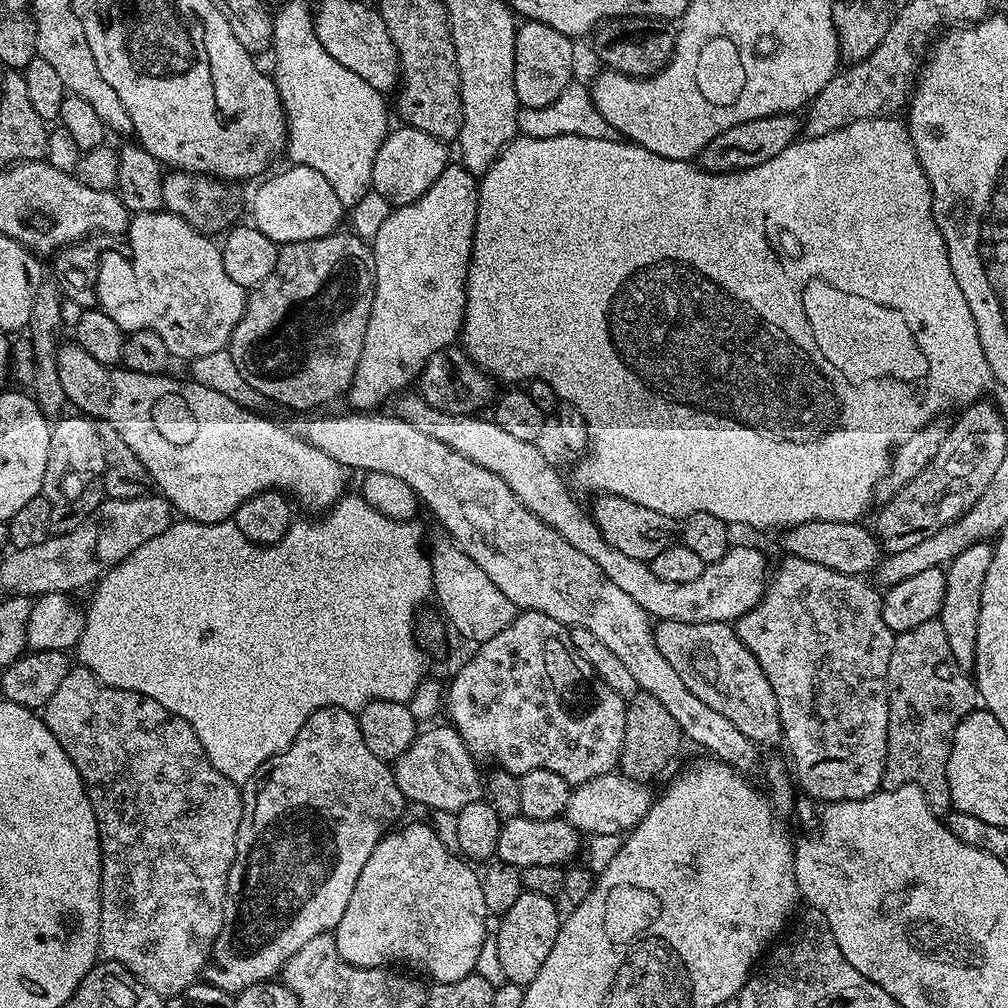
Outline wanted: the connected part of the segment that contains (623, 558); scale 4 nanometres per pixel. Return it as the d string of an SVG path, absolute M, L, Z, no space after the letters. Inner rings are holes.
M400 394L395 397L395 416L410 422L410 426L415 426L420 433L427 434L430 438L438 438L438 442L443 442L446 446L458 450L458 454L462 454L464 458L470 458L470 462L478 462L478 466L486 466L486 470L490 470L490 474L498 474L498 478L502 478L502 482L506 482L506 486L510 486L514 498L518 498L518 502L522 502L522 506L526 506L526 510L530 514L534 514L542 523L550 526L562 538L566 538L566 542L570 542L570 546L574 546L574 550L582 550L582 554L586 554L586 558L593 560L602 570L602 574L606 574L606 578L610 578L610 582L614 582L614 586L618 586L618 590L622 590L622 594L630 594L630 598L634 598L634 602L638 602L638 606L642 606L642 610L646 610L649 617L655 618L657 621L677 620L678 622L722 622L727 624L739 620L764 597L766 572L764 576L764 556L758 549L729 547L726 555L718 558L718 562L704 565L702 575L694 578L694 582L666 582L666 578L658 578L658 574L651 572L645 561L630 558L627 554L622 554L622 550L614 550L614 546L610 546L610 542L606 542L606 538L602 538L598 526L592 521L591 515L585 510L585 507L583 510L568 493L569 483L566 480L564 482L560 477L559 470L544 457L539 443L522 442L522 438L517 438L506 430L502 430L502 426L498 426L495 419L483 420L483 415L480 414L470 416L450 414L430 406L419 394L408 395Z

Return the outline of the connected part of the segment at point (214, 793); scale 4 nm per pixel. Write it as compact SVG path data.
M83 666L69 667L66 678L62 678L58 690L50 697L50 702L42 710L44 725L58 738L58 746L66 750L70 762L84 779L84 789L88 792L90 806L94 810L94 818L98 822L100 835L100 950L104 960L112 960L120 964L130 975L141 980L150 990L162 997L176 996L201 979L202 973L211 957L212 947L224 925L224 903L228 889L230 866L236 857L238 842L238 826L242 822L241 789L230 778L218 774L206 754L202 750L202 742L198 742L198 734L194 734L192 724L186 722L178 714L166 710L162 702L154 702L154 698L146 698L137 692L111 688L104 684L93 672Z

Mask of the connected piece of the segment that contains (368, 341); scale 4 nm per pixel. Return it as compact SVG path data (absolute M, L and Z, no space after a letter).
M459 162L449 163L446 170L442 170L442 174L438 174L438 182L434 182L434 186L430 186L430 190L426 190L426 194L422 194L422 198L418 198L409 204L401 204L393 207L392 212L380 225L376 228L376 237L371 237L370 247L372 257L376 263L376 286L374 288L374 298L372 299L372 309L370 310L370 322L366 326L366 338L362 342L362 358L356 367L356 373L352 379L352 386L346 393L346 400L353 404L356 410L376 410L383 400L391 401L397 394L403 393L407 384L415 385L417 383L424 364L433 354L443 348L451 348L457 343L458 337L461 335L464 326L464 311L466 310L466 282L468 281L468 267L470 266L470 258L472 257L472 239L474 238L474 226L476 225L476 211L478 210L478 180L473 173L467 172L463 164Z

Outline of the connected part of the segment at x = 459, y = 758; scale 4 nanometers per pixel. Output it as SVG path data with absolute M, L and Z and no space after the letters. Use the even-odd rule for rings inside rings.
M428 726L428 728L417 735L415 742L411 744L404 753L394 761L394 771L396 781L398 782L398 790L402 790L405 801L421 804L422 807L428 808L432 812L460 812L462 806L470 806L470 802L478 802L482 799L486 792L486 784L482 779L482 772L478 767L478 761L475 756L470 754L470 750L462 738L451 726L445 728L432 728L436 726Z

